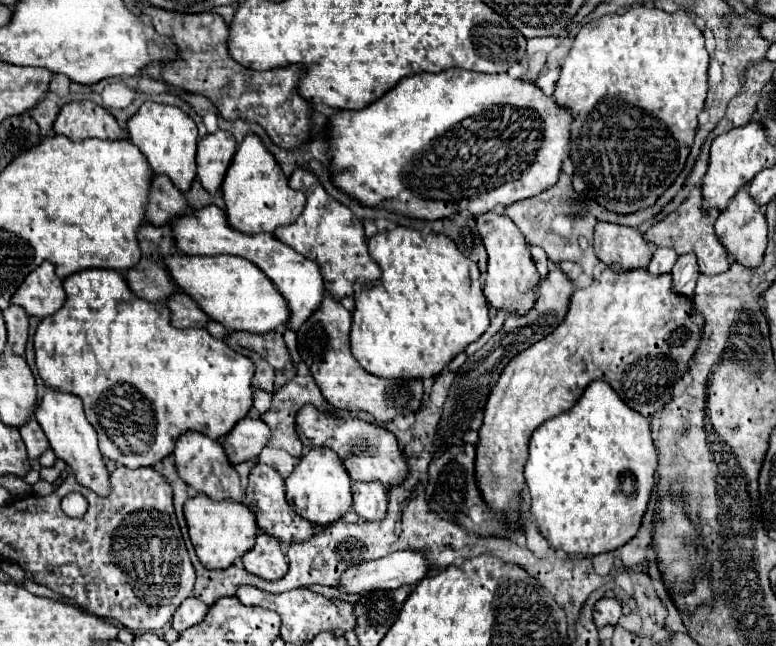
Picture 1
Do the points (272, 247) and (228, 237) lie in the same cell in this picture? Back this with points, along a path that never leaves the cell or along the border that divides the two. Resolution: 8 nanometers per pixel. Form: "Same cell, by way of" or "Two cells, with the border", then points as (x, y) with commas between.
Same cell, by way of (250, 242)

